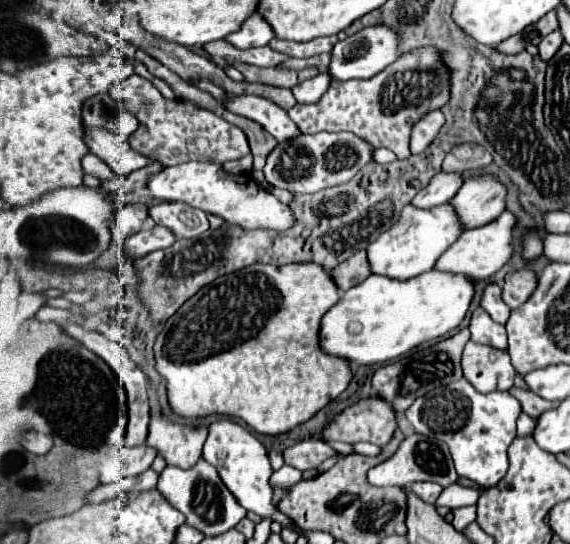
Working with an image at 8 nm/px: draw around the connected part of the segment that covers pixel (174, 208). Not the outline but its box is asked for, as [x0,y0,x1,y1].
[148,201,208,237]

